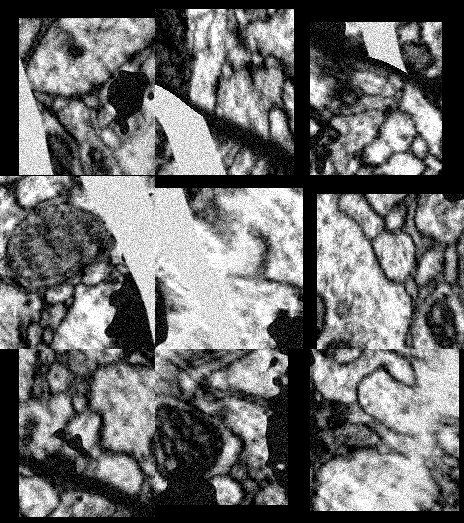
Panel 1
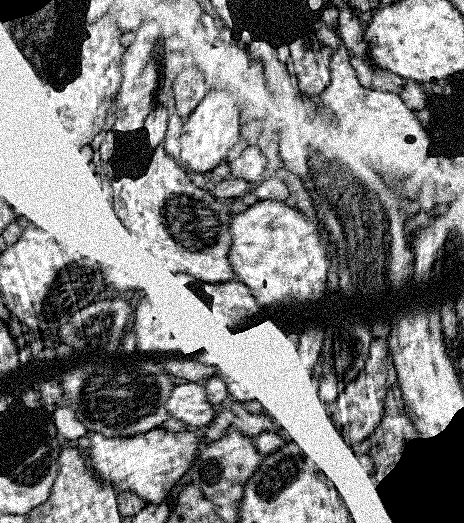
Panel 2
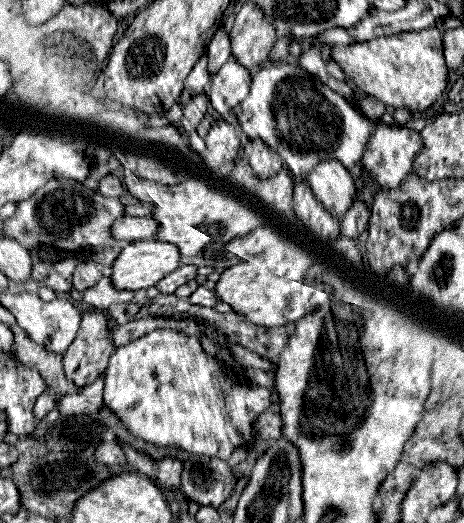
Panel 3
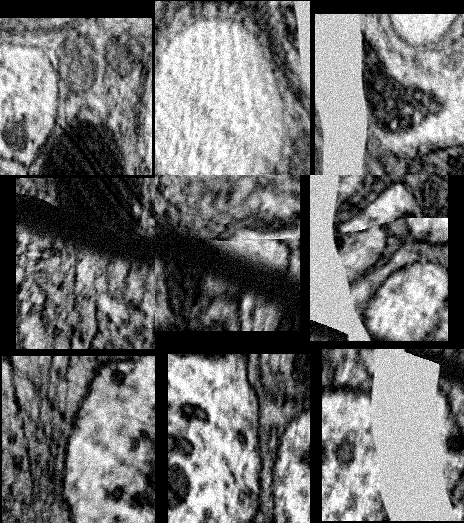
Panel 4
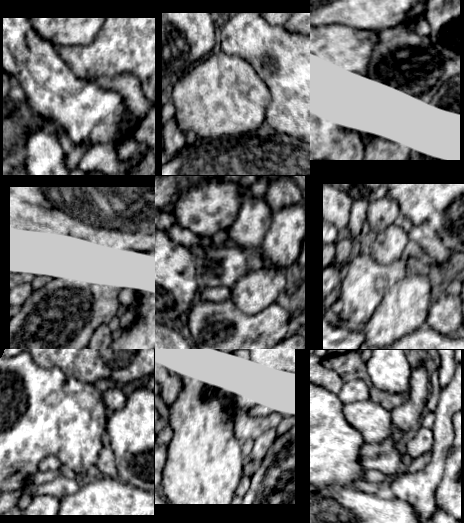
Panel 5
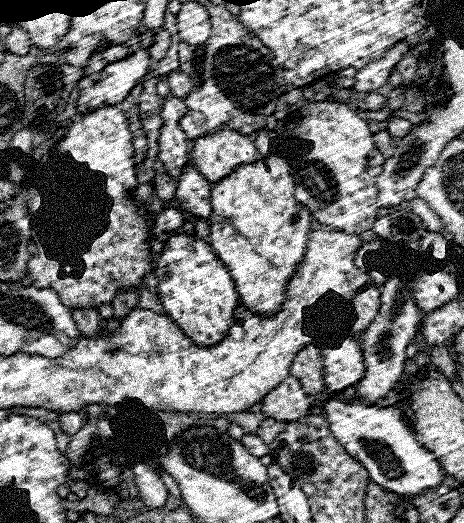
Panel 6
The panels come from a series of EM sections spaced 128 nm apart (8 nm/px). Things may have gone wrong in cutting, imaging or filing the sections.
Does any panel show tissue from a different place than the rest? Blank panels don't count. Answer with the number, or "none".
4

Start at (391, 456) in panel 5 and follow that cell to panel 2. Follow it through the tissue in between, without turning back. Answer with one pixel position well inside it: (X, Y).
(312, 344)

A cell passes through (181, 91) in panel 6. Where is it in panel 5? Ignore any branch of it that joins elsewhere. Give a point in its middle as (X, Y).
(391, 245)

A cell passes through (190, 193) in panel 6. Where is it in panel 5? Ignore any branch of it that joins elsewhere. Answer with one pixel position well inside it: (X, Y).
(446, 315)

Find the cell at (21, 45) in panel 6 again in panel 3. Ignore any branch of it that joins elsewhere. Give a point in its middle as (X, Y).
(6, 455)

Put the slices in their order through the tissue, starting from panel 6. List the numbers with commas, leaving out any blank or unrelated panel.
6, 3, 1, 2, 5

